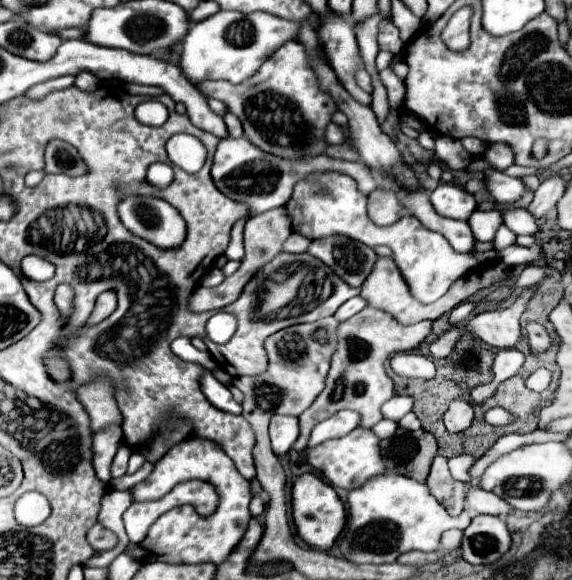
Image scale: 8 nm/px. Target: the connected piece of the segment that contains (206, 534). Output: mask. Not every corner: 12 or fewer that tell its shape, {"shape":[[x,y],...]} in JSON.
{"shape":[[184,440],[132,488],[152,500],[186,480],[216,488],[212,516],[184,505],[126,552],[220,564],[246,532],[250,482],[210,440]]}

